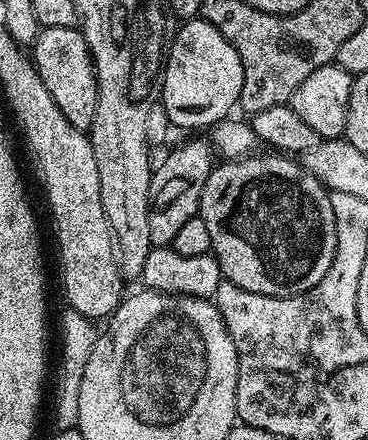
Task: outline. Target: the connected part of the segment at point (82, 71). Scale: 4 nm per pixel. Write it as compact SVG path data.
M51 27L41 29L37 40L31 46L31 62L43 79L43 87L51 91L55 107L63 111L67 123L76 129L86 131L95 123L95 103L97 102L97 73L93 70L93 56L85 42L80 28Z

